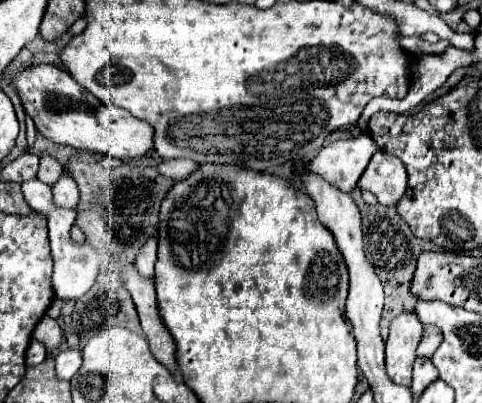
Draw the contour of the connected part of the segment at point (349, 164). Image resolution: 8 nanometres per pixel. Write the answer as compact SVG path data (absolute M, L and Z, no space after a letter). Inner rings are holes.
M370 135L340 139L322 147L312 159L310 171L320 173L328 183L350 193L376 151L378 145Z

